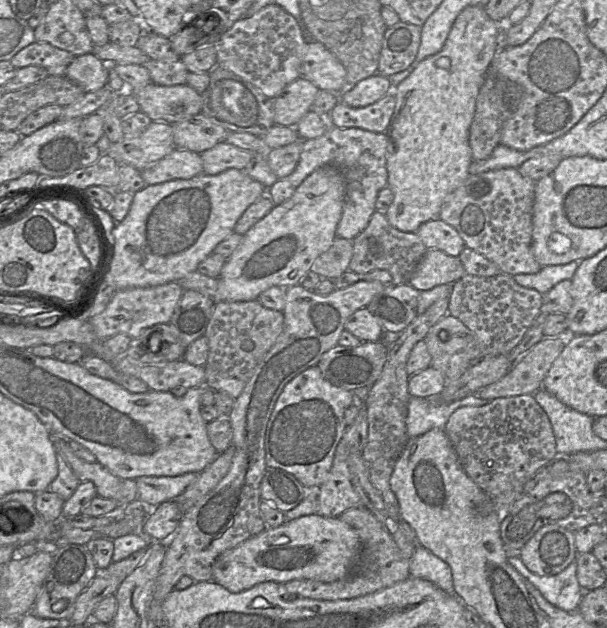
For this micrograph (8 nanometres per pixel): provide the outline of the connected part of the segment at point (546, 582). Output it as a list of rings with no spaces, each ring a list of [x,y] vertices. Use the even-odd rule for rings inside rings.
[[[509,554],[508,562],[541,593],[545,600],[566,612],[575,612],[584,595],[577,580],[575,560],[562,572],[552,576],[540,576],[531,572],[516,554]]]

